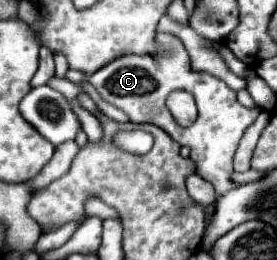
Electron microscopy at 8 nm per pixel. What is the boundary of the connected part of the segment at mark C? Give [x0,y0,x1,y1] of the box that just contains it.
[48,33,260,195]

